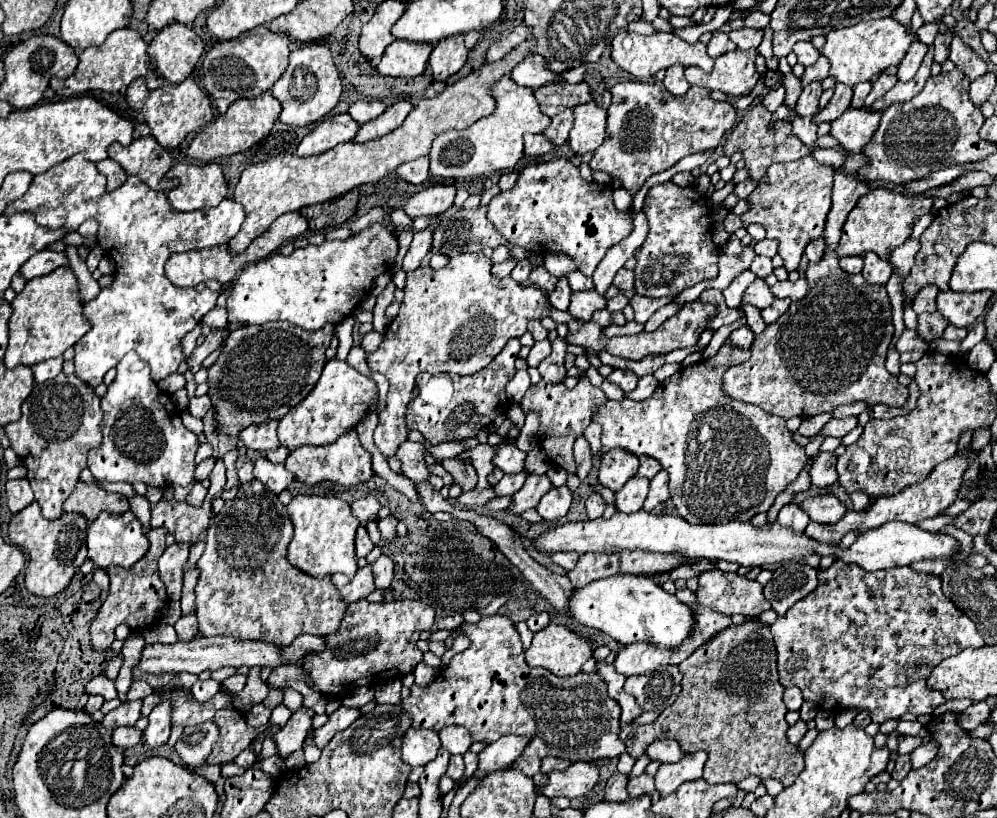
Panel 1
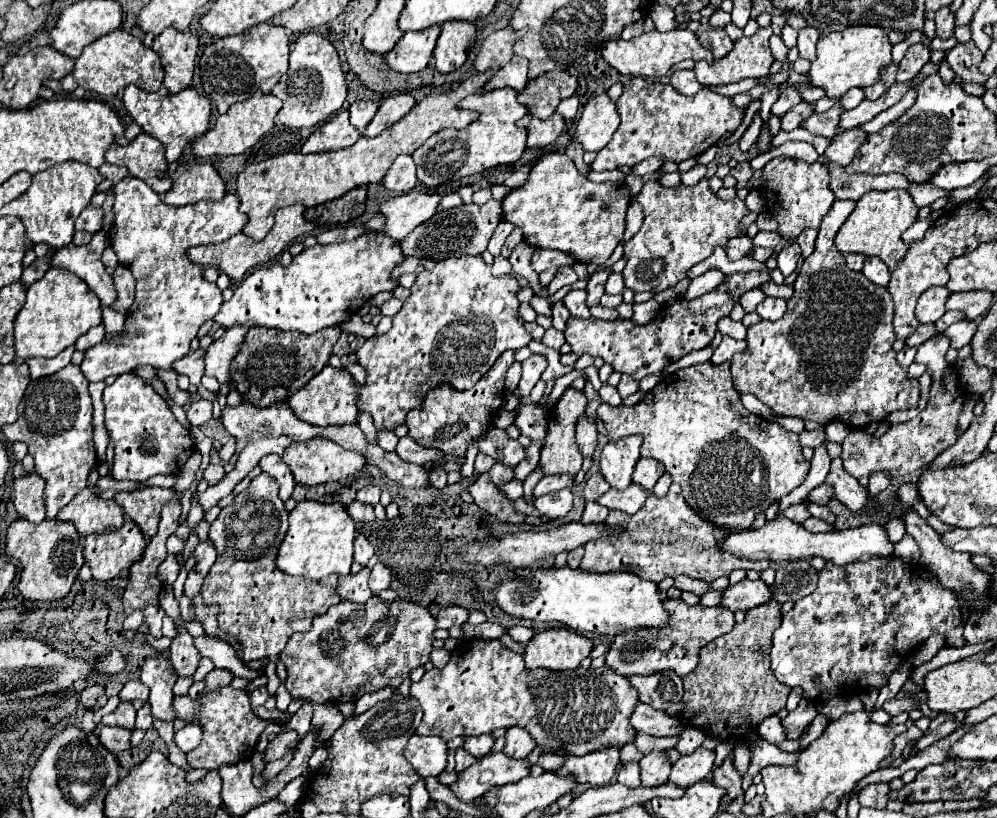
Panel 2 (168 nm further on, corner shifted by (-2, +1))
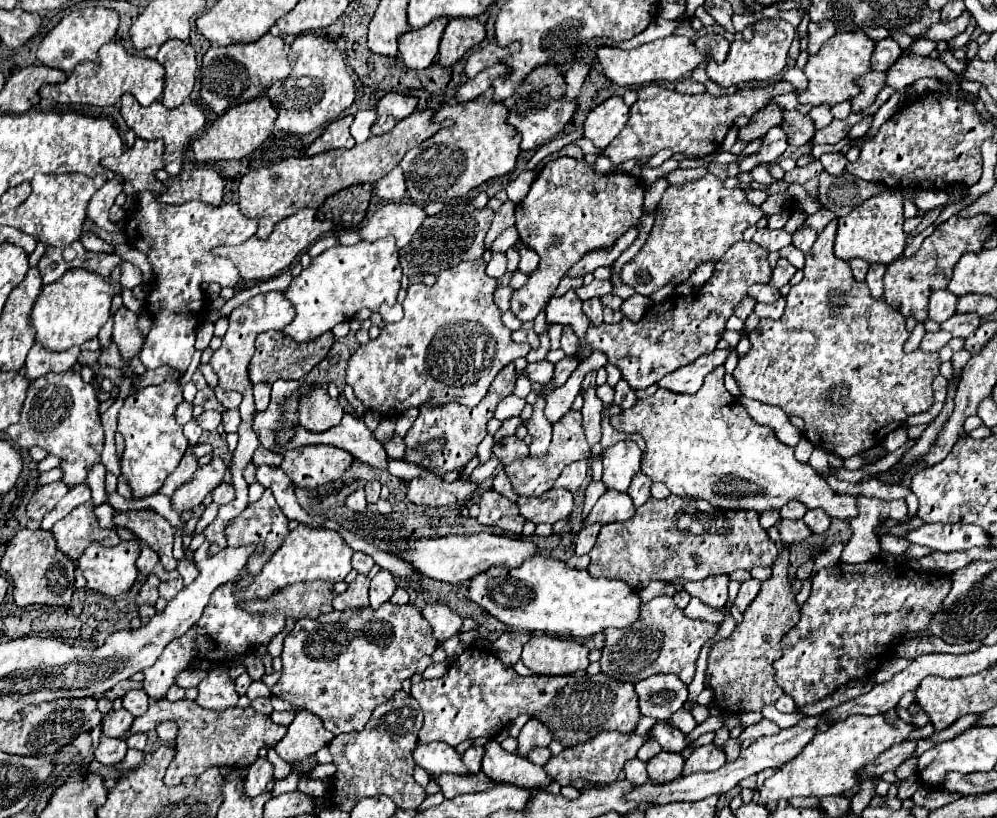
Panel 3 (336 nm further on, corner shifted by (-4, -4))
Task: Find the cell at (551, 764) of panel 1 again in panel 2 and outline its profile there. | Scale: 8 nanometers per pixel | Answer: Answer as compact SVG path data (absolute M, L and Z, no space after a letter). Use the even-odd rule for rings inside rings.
M542 754L538 764L544 770L560 770L560 766L564 766L564 756L560 756L560 754Z

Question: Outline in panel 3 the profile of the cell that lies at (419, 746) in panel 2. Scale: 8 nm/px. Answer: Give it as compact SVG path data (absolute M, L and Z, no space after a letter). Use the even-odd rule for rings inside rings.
M428 743L428 745L418 745L414 751L414 761L416 765L424 767L430 775L436 773L458 773L458 775L470 775L466 769L462 755L456 753L454 747L448 743Z

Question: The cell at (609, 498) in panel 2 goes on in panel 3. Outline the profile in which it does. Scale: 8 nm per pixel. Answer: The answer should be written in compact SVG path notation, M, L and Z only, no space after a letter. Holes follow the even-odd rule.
M608 489L588 513L588 517L584 519L584 525L592 525L592 523L606 525L616 521L626 521L628 517L632 517L632 513L634 509L632 509L632 501L628 501L628 495Z

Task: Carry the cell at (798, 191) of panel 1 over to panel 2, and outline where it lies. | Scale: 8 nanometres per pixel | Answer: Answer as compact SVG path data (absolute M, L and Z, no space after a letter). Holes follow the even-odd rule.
M780 156L764 166L762 176L764 176L766 210L778 222L778 232L782 240L790 240L790 244L782 248L782 252L776 258L780 272L784 276L790 276L796 270L800 258L800 246L796 242L798 234L806 228L820 228L822 218L828 214L834 202L834 192L830 190L830 170L820 162L808 164L804 160Z

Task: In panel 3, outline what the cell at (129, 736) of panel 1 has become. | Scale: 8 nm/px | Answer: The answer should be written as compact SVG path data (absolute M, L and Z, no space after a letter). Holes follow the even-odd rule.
M102 735L100 745L94 751L94 759L100 761L102 765L106 765L106 767L112 767L112 765L116 765L116 763L120 763L124 759L126 751L128 751L128 747L126 747L124 741Z

